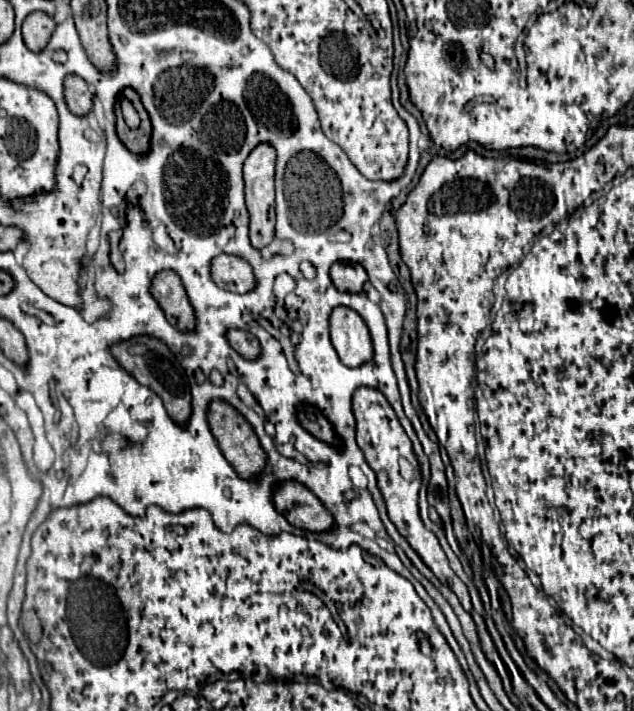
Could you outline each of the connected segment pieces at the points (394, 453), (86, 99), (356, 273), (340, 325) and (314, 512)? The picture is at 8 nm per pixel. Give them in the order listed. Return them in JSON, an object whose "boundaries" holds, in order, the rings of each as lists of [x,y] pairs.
{"boundaries":[[[[360,387],[354,393],[354,417],[356,417],[356,439],[358,439],[358,447],[362,449],[368,465],[374,469],[376,477],[378,477],[378,487],[384,495],[386,507],[388,507],[388,517],[390,521],[396,525],[396,529],[406,537],[406,541],[410,541],[410,547],[422,557],[422,561],[434,571],[434,575],[440,579],[440,583],[448,585],[460,599],[462,607],[470,613],[472,611],[472,603],[470,603],[470,595],[466,585],[458,579],[458,575],[450,569],[446,553],[442,551],[436,535],[424,527],[422,519],[419,515],[418,495],[421,487],[421,477],[417,476],[413,481],[404,481],[400,471],[398,471],[398,459],[406,457],[408,461],[416,461],[414,451],[412,451],[412,441],[408,439],[406,431],[402,429],[392,405],[388,403],[388,399],[378,391],[378,389],[370,389],[370,387]]],[[[76,75],[66,77],[64,81],[64,97],[66,105],[74,115],[88,115],[92,109],[92,89],[90,85]]],[[[350,261],[334,263],[332,269],[330,269],[330,277],[332,277],[336,289],[338,291],[346,291],[346,293],[364,291],[364,283],[368,281],[368,275],[362,269],[362,265],[350,263]]],[[[336,307],[332,311],[330,337],[340,361],[348,367],[360,367],[374,355],[370,331],[354,309]]],[[[286,481],[280,485],[280,489],[274,493],[274,505],[298,529],[312,533],[334,529],[332,513],[310,489],[296,481]]]]}

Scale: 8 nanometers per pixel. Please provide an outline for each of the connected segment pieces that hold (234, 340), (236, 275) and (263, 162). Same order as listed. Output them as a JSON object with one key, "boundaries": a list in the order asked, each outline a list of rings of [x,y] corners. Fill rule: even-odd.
{"boundaries":[[[[234,329],[234,331],[228,333],[228,341],[230,341],[230,345],[238,353],[242,353],[244,359],[250,359],[252,361],[252,359],[258,359],[260,357],[260,343],[258,343],[258,339],[252,333]]],[[[218,255],[212,261],[212,279],[220,289],[232,293],[248,293],[256,285],[254,271],[248,261],[236,255]]],[[[258,143],[248,159],[244,161],[244,183],[246,183],[246,207],[250,213],[250,239],[256,249],[266,247],[274,239],[274,167],[276,151],[270,143]]]]}

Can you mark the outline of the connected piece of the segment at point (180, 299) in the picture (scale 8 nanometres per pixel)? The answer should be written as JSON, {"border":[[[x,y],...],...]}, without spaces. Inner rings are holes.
{"border":[[[160,271],[152,283],[152,295],[166,313],[166,319],[184,333],[194,331],[196,315],[180,277],[174,271]]]}

